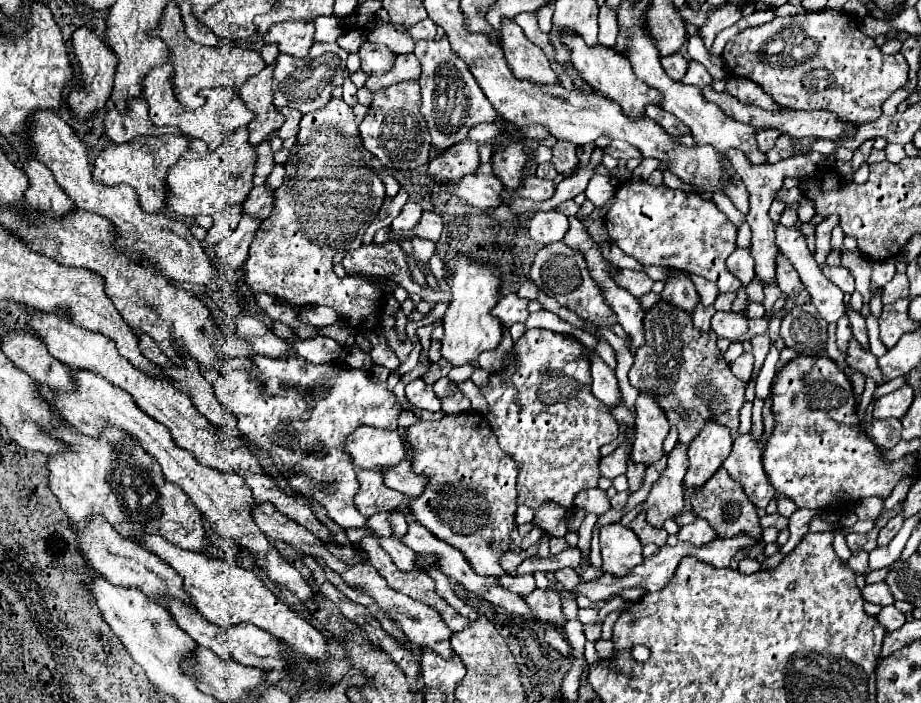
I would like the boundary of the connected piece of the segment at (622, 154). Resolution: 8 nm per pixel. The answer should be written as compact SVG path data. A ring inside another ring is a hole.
M610 141L610 145L604 149L606 153L610 153L616 159L644 159L642 153L638 153L638 149L634 149L634 145L626 145L624 141Z

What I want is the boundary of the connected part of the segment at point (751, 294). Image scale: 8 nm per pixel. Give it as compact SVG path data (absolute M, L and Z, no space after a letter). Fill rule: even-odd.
M752 279L750 285L746 287L746 295L748 295L748 303L762 303L764 301L762 283L758 279Z

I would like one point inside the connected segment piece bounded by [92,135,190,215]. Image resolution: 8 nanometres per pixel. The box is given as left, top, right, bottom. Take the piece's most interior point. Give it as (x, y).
(144, 164)

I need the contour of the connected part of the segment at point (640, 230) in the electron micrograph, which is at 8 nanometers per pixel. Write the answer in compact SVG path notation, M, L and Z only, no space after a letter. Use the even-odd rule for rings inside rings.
M626 181L616 191L616 203L606 213L606 231L612 243L616 243L626 255L634 257L644 265L662 265L668 269L696 273L708 281L714 281L722 293L736 291L742 283L736 275L732 275L726 267L726 259L736 249L736 225L714 205L714 201L682 191L682 189L668 189L664 185L652 187L646 181Z

